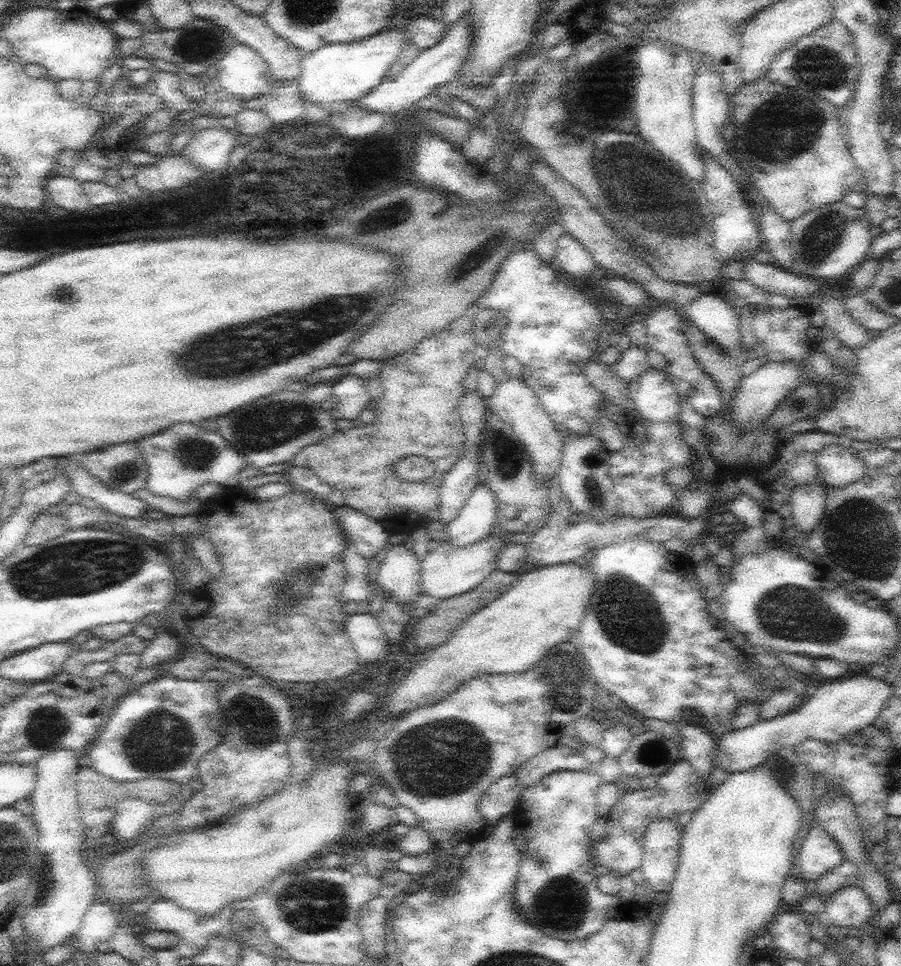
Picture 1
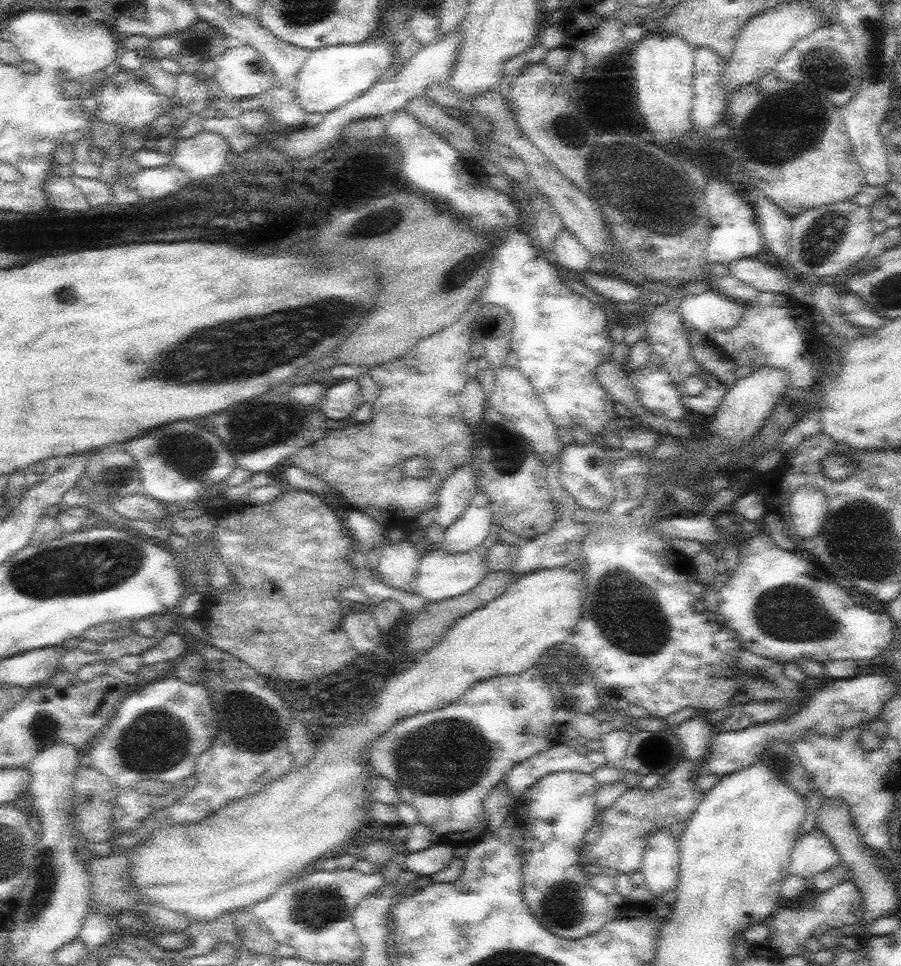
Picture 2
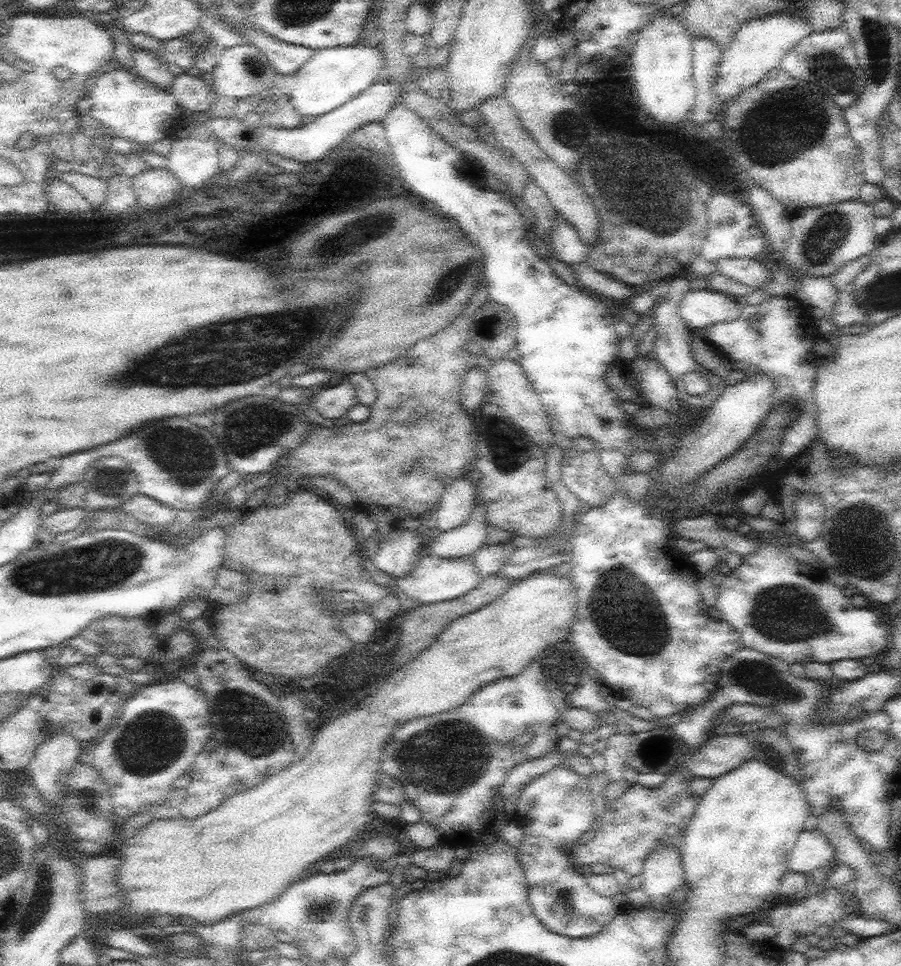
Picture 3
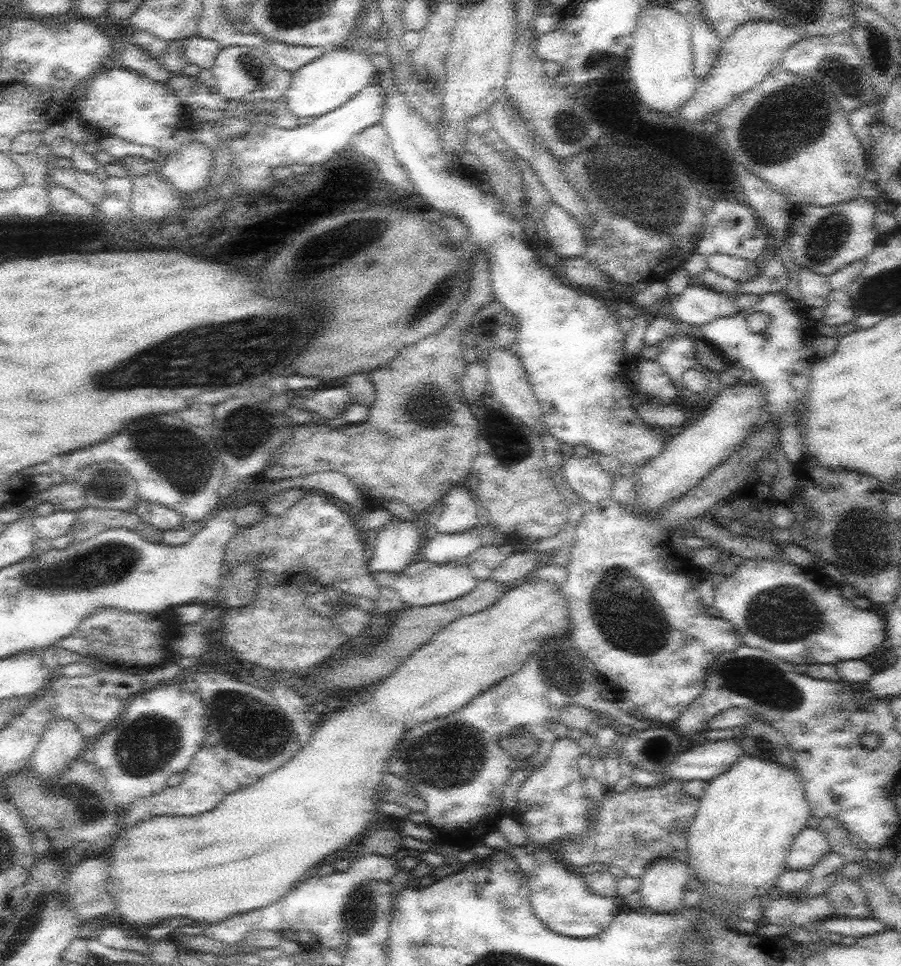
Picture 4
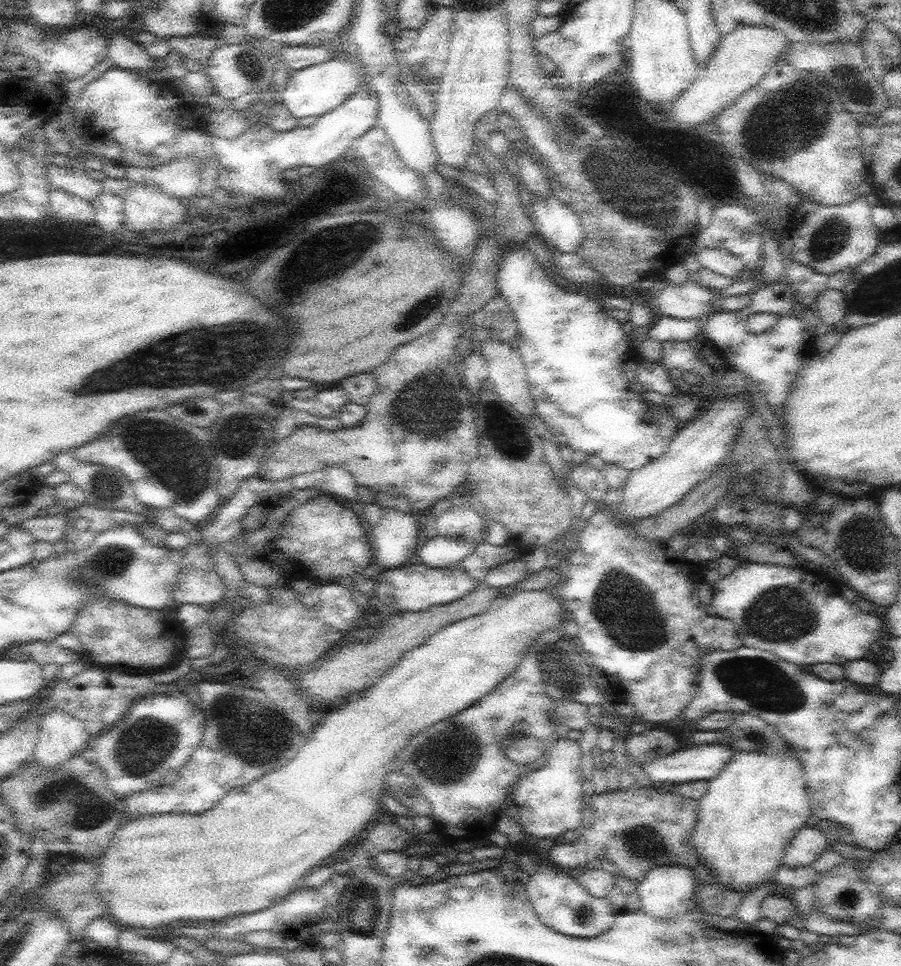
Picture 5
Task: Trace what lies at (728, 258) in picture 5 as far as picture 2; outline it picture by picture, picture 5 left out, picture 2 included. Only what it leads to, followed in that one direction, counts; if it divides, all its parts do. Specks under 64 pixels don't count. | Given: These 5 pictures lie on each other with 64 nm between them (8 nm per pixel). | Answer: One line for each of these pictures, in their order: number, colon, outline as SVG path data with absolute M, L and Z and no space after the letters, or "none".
2: M739 258L723 266L727 276L753 286L757 292L783 292L789 288L789 278L779 268L763 264L755 258Z
3: M717 258L711 262L713 268L727 276L727 278L733 278L735 282L739 284L745 284L745 286L753 286L753 288L759 288L767 282L767 268L755 260L747 260L747 258Z
4: M711 254L709 258L705 258L705 266L707 270L713 270L725 278L735 280L737 284L759 278L757 264L749 264L745 258L737 258L729 254Z

